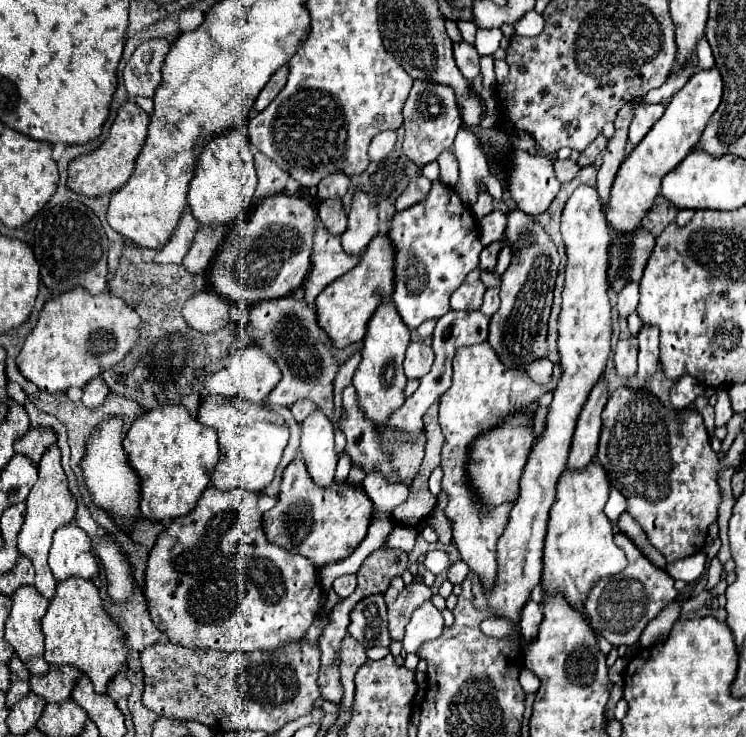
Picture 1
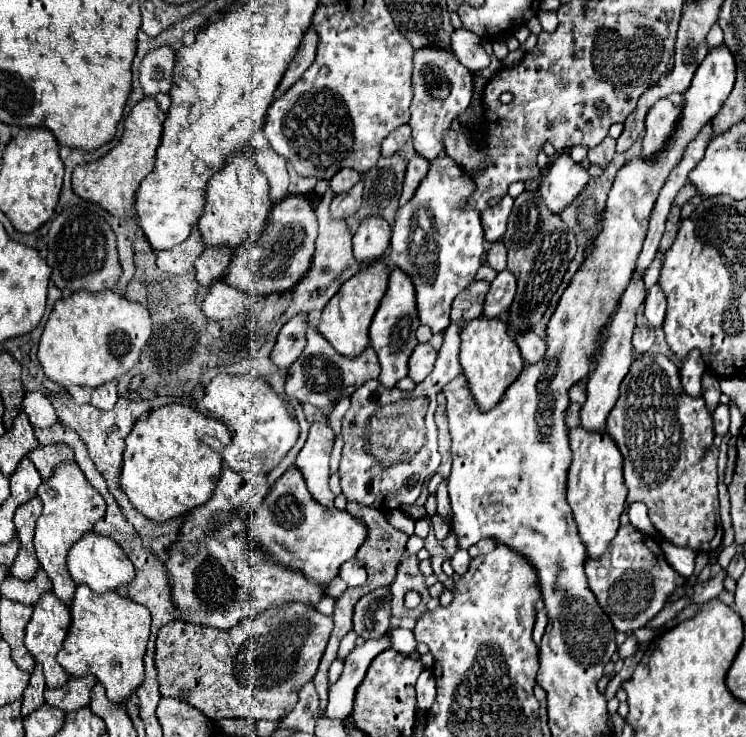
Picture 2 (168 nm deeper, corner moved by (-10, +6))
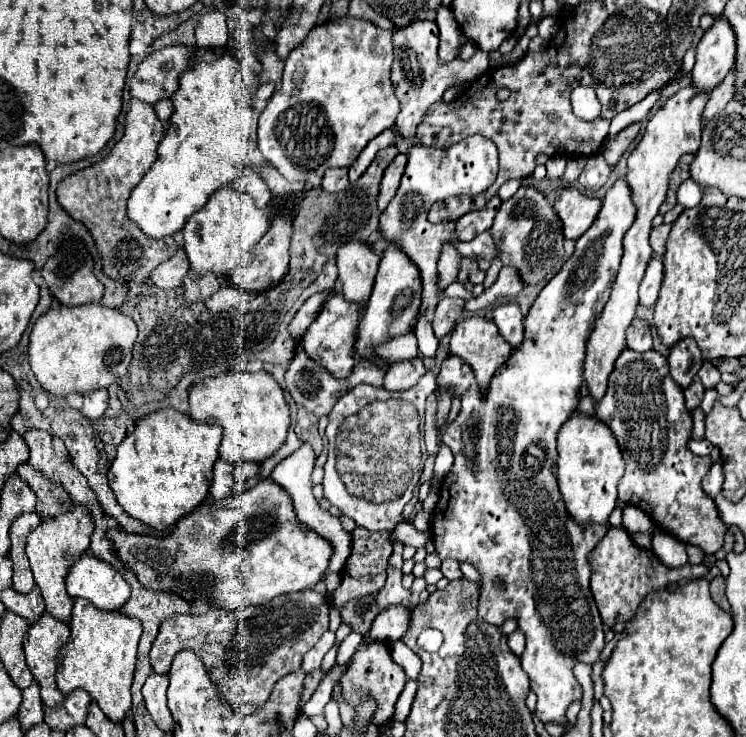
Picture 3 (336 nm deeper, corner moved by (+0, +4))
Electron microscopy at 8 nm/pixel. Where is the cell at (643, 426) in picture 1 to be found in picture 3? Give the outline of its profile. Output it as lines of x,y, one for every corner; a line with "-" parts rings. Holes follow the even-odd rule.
626,348
616,360
616,366
610,374
610,384
604,400
596,404
596,418
612,430
626,462
626,472
618,484
618,500
622,504
650,506
640,510
644,510
658,528
684,544
698,546
704,554
714,554
718,548
722,548
726,526
718,516
714,500
700,486
702,478
712,466
712,458
700,458
688,450
688,440
692,434
692,414
686,410
682,388
678,388
678,384
674,384
672,376
668,374
666,358
654,350
634,352

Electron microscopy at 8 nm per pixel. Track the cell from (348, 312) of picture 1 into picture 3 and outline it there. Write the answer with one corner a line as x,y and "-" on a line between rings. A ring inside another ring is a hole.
332,292
322,306
318,318
310,328
306,330
302,338
302,346
308,352
310,358
318,360
322,366
326,366
336,378
350,376
354,364
356,364
356,326
360,320
360,306
356,302
348,302
342,292

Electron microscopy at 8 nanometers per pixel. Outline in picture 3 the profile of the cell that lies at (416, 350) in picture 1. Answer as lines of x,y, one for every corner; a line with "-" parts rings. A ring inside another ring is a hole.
412,358
412,360
402,360
396,364
390,364
386,370
386,380
384,380
384,388
386,390
408,390
412,388
422,372
424,372
424,362
422,358

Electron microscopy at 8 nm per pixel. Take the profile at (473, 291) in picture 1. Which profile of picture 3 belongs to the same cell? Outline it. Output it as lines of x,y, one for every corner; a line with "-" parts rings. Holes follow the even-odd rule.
444,296
444,298
438,302
436,316
434,316
434,322
432,322
434,334
436,334
438,338
446,336
446,334
456,326
456,322
458,322
462,316
466,316
464,304
466,304
466,300
462,300
462,298
448,298
448,296

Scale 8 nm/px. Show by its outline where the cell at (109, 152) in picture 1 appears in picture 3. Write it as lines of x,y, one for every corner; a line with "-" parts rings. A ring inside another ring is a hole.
132,98
126,112
124,134
114,144
110,154
104,160
96,162
92,168
84,168
76,174
66,176
58,184
58,190
56,190
60,206
64,206
64,210
72,218
84,222
90,228
92,238
96,240
98,252
102,256
104,272
110,278
120,280
120,282
140,284
148,280
148,274
162,260
168,260
178,248
176,236
168,236
166,240
150,240
126,216
126,200
130,192
134,190
134,186
142,180
142,176
154,164
156,148
162,136
164,136
164,126
158,120
152,104

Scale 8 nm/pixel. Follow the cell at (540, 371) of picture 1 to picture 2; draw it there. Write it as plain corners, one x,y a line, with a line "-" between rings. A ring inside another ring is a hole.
530,330
524,332
524,334
516,334
516,344
518,344
520,352
522,352
522,358
526,362
530,362
530,364
540,362
544,352
546,352
546,342
540,336
536,336
534,332
530,332

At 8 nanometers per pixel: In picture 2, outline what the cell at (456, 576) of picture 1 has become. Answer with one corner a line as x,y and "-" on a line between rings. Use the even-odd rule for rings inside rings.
458,550
458,552
452,556
450,562
452,562
452,566
454,566
454,572
462,576
462,574
466,574
466,570
468,570
468,566
470,566
470,560
472,560
472,558
470,558
470,554
468,554
466,550

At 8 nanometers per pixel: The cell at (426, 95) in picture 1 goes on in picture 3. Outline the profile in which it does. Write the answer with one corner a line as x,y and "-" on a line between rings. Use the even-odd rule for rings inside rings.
416,20
394,34
394,64
392,64
392,84
400,100
400,114
396,118
396,128
404,138
416,138
416,128
424,120
428,108
442,100
444,92
452,86
460,86
466,80
476,80
488,70
488,52
478,50
470,62
452,60
442,62
438,58
438,26
436,22

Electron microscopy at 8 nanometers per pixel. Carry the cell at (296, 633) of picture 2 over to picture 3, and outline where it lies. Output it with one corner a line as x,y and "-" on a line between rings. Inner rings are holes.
300,590
292,594
282,594
268,604
250,606
242,610
226,610
226,608
210,608
206,614
194,616
172,616
166,618
160,626
160,632
150,650
150,664
156,674
168,674
174,656
180,650
192,650
206,666
210,680
216,684
216,690
224,702
232,708
240,708
242,704
260,706
272,692
272,686
286,674
300,668
304,654
314,648
320,636
328,630
328,600
322,598
314,590

